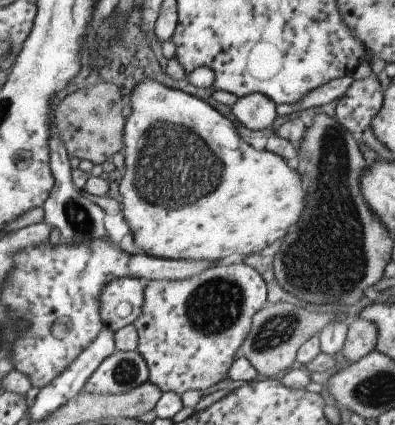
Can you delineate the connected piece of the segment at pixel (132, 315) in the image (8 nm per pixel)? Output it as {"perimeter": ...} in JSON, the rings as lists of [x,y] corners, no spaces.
{"perimeter":[[[115,277],[102,288],[98,298],[99,314],[105,326],[116,332],[139,318],[143,303],[138,279]]]}

